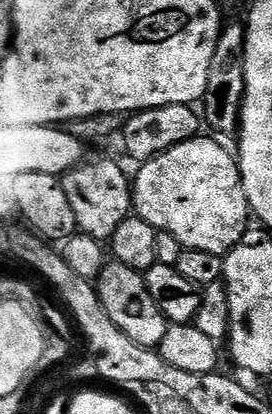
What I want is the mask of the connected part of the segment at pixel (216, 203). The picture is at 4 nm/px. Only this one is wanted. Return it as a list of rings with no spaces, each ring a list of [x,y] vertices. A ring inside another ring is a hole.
[[[208,136],[193,138],[184,142],[164,155],[157,174],[157,183],[153,186],[153,215],[151,221],[159,230],[164,230],[180,242],[188,251],[211,252],[228,255],[246,241],[251,218],[251,194],[245,191],[245,182],[241,179],[241,170],[233,159],[233,154],[225,146],[212,142]]]

